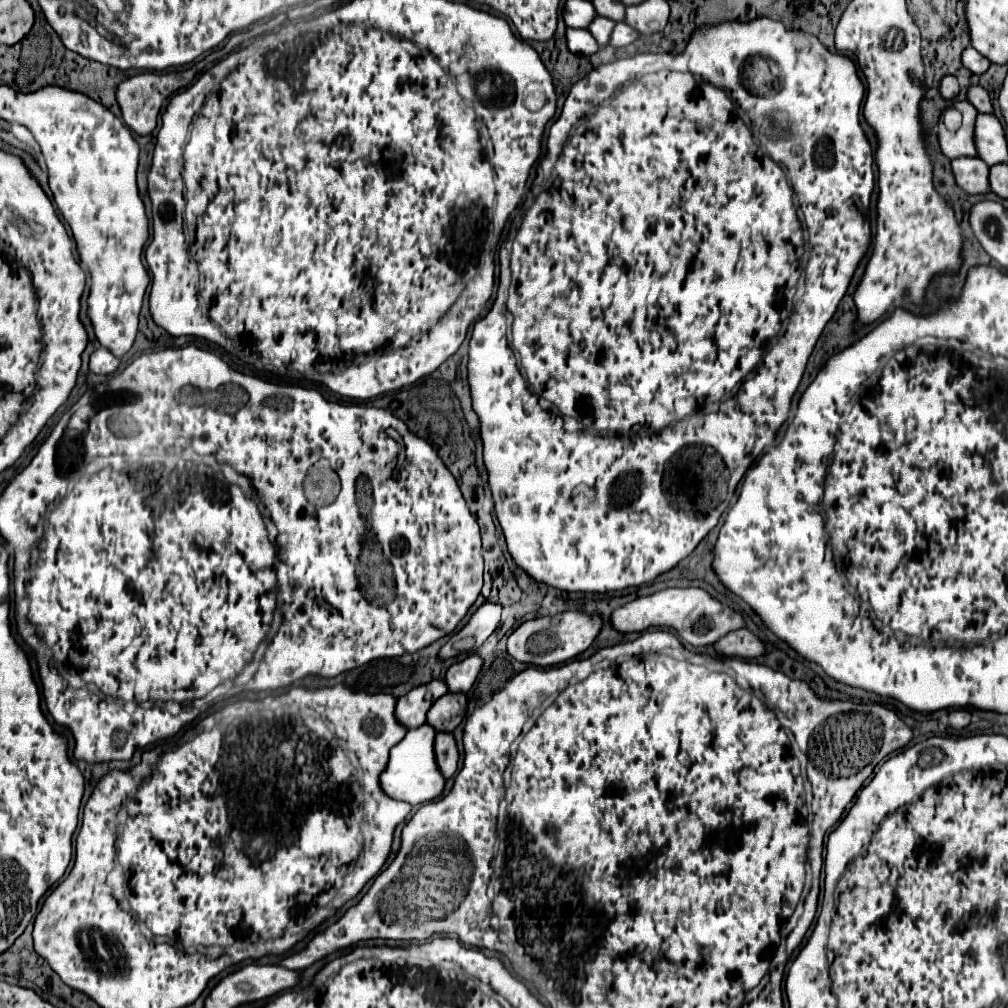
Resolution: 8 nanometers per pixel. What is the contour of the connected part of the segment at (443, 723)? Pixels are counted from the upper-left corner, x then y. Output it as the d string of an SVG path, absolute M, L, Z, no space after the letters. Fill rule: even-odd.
M445 694L427 712L427 724L437 732L453 732L467 710L465 694Z

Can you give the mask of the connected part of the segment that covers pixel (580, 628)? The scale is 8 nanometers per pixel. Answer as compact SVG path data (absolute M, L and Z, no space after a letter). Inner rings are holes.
M563 612L557 616L543 616L533 618L523 624L519 624L517 630L513 630L507 638L507 652L517 662L531 664L531 666L555 666L561 662L567 662L587 650L595 636L601 630L601 618L587 616L583 612Z

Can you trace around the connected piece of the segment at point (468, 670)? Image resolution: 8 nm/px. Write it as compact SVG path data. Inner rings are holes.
M471 654L465 660L449 666L449 670L445 674L447 690L449 692L467 692L473 686L475 678L481 670L481 664L483 664L483 660L477 654Z

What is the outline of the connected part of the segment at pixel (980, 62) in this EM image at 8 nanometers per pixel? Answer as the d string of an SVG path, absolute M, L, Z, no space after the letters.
M965 48L965 52L961 54L961 64L967 68L967 70L971 70L973 74L983 74L987 68L989 68L989 60L985 58L985 56L981 56L975 48Z

